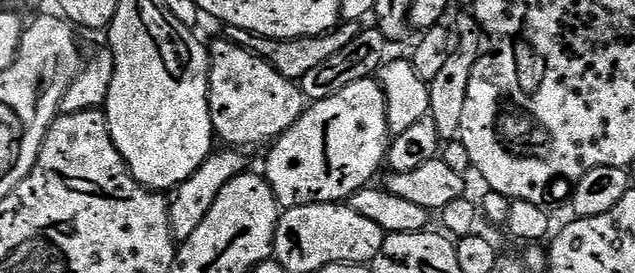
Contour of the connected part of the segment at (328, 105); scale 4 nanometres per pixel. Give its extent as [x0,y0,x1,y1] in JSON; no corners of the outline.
[264,78,391,209]

